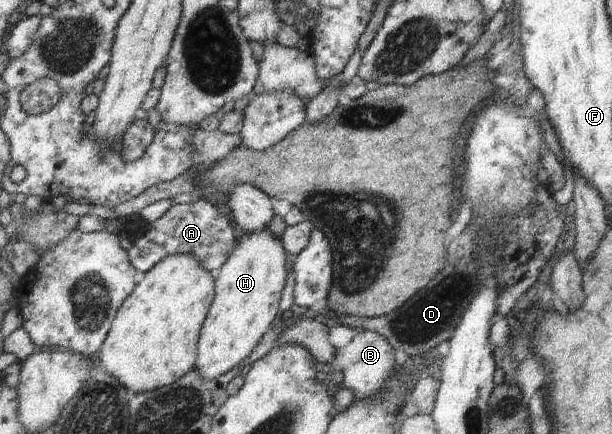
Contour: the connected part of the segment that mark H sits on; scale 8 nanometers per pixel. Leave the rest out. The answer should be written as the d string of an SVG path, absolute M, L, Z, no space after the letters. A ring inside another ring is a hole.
M270 229L251 233L241 232L235 251L232 251L226 264L217 272L215 303L212 305L211 314L208 315L199 342L199 359L196 369L204 375L204 378L218 379L224 373L229 373L240 366L243 360L246 360L263 342L268 331L281 319L283 314L280 312L280 302L288 284L286 259L290 255L283 239Z

